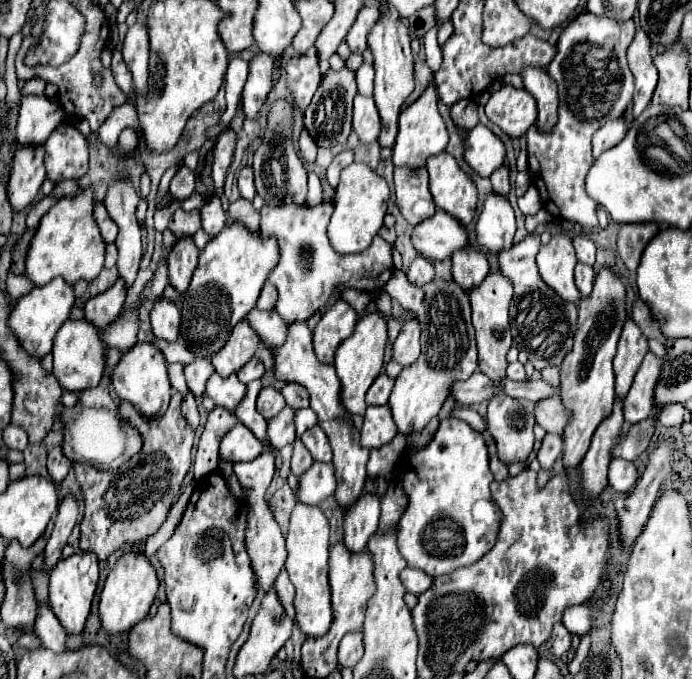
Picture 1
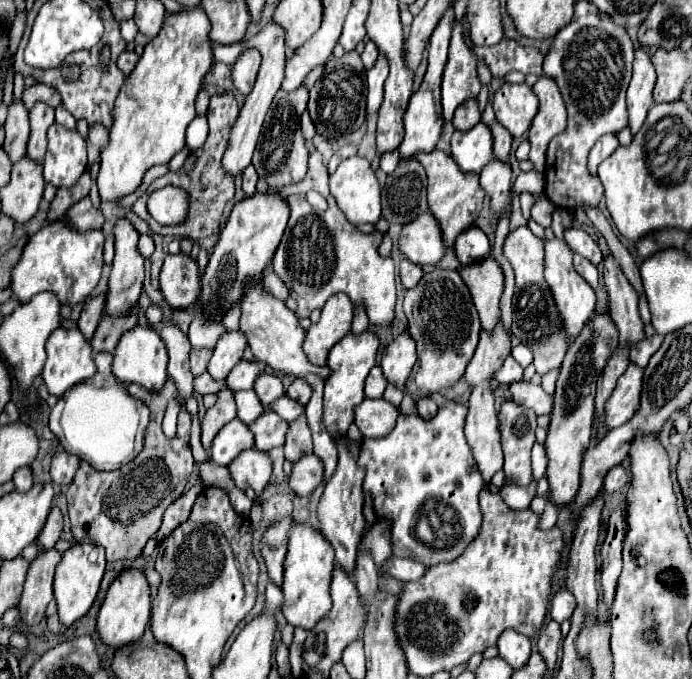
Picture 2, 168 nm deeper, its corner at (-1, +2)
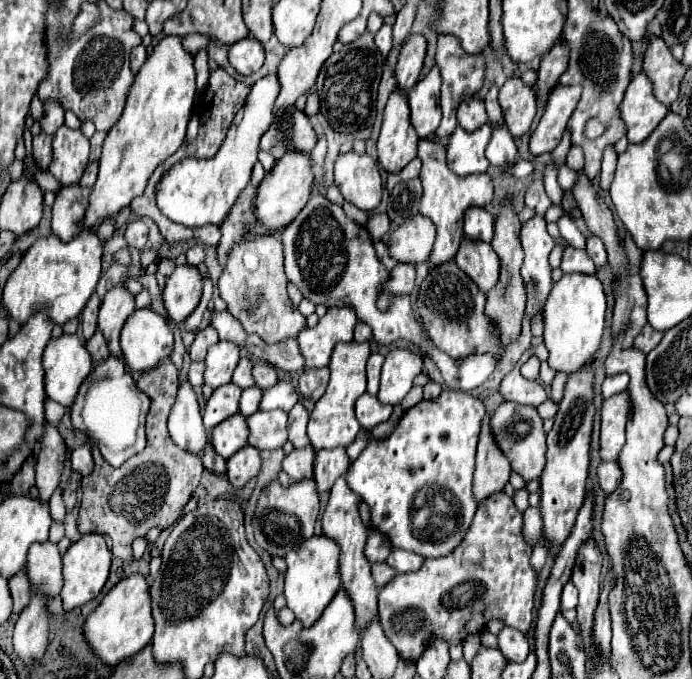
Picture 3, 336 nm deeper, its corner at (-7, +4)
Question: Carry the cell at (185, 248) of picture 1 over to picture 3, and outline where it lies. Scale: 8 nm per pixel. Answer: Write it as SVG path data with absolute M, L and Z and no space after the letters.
M177 266L175 272L167 278L163 290L163 302L167 316L173 324L181 324L201 300L201 276L193 266Z

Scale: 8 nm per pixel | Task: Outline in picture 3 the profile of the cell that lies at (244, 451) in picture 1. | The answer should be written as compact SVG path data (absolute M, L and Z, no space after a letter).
M237 412L211 430L211 444L213 450L227 460L231 454L247 444L247 436L249 430L245 426L245 418Z

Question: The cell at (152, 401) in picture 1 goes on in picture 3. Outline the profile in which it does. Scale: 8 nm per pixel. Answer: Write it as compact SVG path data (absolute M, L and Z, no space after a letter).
M137 308L121 330L121 350L129 370L145 372L169 358L173 350L173 332L161 314L153 308Z

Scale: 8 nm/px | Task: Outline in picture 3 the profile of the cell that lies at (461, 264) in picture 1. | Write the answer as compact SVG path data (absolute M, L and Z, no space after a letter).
M473 206L473 208L465 210L465 236L473 238L473 240L491 242L493 222L495 222L495 218L485 208Z

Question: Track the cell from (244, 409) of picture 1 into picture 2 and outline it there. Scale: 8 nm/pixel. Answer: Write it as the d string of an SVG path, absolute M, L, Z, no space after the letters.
M253 390L235 392L235 402L237 402L237 418L245 424L253 424L265 412Z

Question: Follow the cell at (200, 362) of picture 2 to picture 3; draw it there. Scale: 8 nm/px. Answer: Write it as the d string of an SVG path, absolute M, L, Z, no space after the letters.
M207 326L205 330L199 330L191 348L189 348L191 360L205 360L205 354L207 354L209 346L213 346L217 342L219 342L219 336L217 336L217 330L213 326Z

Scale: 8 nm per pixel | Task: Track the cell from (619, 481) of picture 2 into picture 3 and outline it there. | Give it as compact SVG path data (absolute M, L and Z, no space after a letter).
M601 462L597 466L597 478L599 478L601 490L611 494L617 488L617 482L621 482L621 470L617 462Z

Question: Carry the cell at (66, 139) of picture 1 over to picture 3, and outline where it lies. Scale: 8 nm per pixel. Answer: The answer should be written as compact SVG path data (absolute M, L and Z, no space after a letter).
M61 126L53 136L53 158L49 172L63 184L69 186L79 182L89 158L89 140L81 130Z

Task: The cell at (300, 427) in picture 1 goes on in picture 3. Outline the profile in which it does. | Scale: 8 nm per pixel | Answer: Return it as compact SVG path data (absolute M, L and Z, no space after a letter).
M279 378L279 382L275 386L263 390L259 408L261 410L277 410L279 408L283 412L289 412L297 402L299 402L299 394L297 394L293 382Z

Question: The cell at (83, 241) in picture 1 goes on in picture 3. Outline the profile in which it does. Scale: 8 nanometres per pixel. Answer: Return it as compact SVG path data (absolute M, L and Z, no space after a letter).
M81 230L73 240L61 242L57 236L39 238L25 254L17 270L9 276L1 306L7 318L17 320L21 326L39 310L53 322L63 326L67 320L77 318L85 308L89 296L95 292L101 274L103 244L93 230Z

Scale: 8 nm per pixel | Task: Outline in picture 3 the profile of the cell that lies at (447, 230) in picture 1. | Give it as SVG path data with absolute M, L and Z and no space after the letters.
M417 214L389 234L387 242L389 256L395 258L397 262L409 262L409 264L427 262L435 242L435 234L437 232L433 222Z

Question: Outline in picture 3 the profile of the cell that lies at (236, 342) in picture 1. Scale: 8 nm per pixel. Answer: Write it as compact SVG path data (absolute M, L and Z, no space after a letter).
M217 342L209 348L205 358L205 384L211 388L219 388L227 384L233 376L233 370L239 362L239 348L233 342Z

